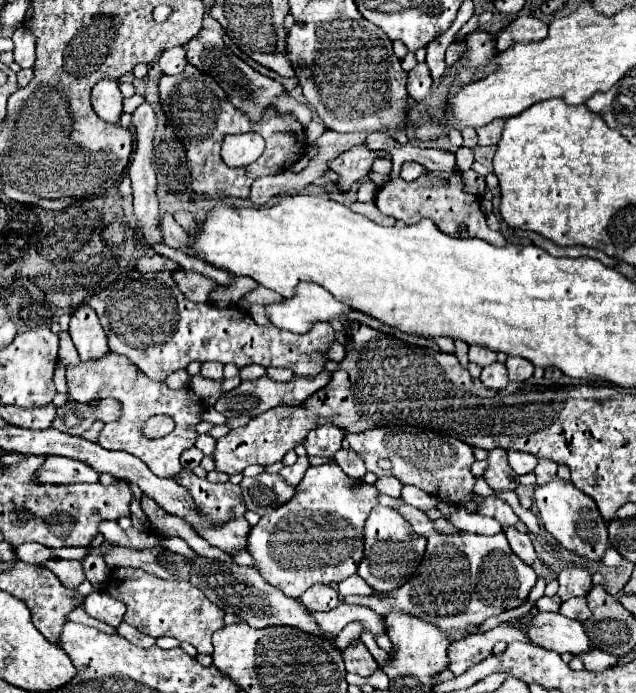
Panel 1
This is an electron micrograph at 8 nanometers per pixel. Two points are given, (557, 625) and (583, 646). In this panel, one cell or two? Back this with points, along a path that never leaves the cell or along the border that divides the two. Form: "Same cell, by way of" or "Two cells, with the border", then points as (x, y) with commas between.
Same cell, by way of (577, 640)

